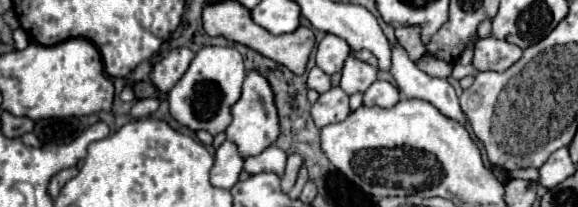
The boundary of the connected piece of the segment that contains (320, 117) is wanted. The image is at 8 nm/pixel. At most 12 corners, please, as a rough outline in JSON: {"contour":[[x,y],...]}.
{"contour":[[340,87],[322,93],[312,105],[318,127],[350,113],[348,93]]}

